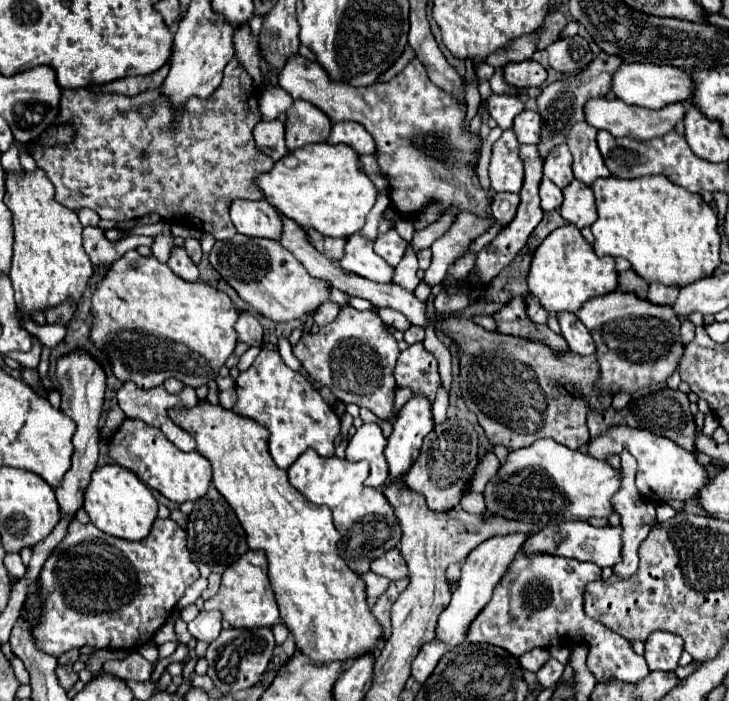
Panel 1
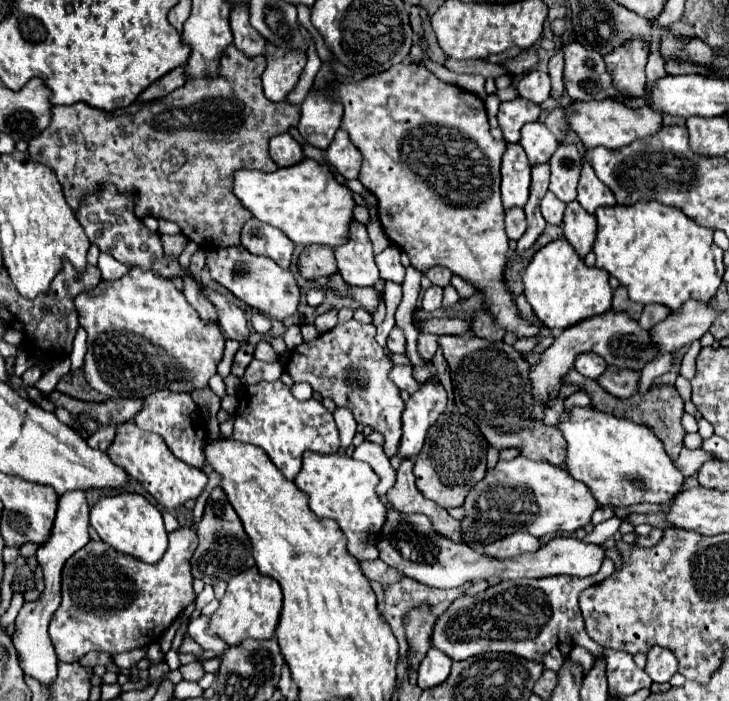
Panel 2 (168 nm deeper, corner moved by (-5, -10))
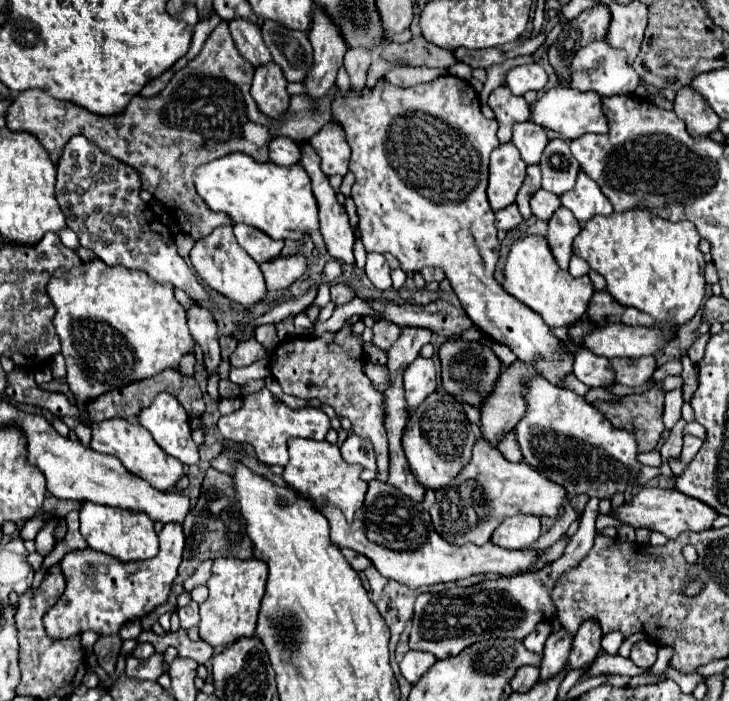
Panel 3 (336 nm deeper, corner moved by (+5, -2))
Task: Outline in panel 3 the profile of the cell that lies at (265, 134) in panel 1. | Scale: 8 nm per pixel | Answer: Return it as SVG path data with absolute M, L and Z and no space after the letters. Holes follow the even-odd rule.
M278 136L270 140L270 160L274 164L282 164L282 166L292 166L296 162L300 162L300 148L294 140L288 140L286 136Z

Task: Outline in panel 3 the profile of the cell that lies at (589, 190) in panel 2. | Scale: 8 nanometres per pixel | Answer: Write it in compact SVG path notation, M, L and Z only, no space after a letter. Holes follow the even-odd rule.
M582 170L578 174L576 186L560 198L562 206L572 210L580 224L586 224L596 214L612 214L612 204L606 200L606 196L602 196L598 184L594 184L594 180L590 180L590 176L586 176Z

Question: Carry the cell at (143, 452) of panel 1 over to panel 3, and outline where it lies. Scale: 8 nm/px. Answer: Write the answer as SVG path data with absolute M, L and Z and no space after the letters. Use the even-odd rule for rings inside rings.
M118 418L118 420L102 420L90 426L92 426L92 442L90 442L92 450L116 456L126 468L130 468L132 474L144 478L146 482L150 482L150 486L158 488L160 492L172 490L178 484L178 480L186 474L184 464L174 460L172 456L166 456L154 444L154 440L150 440L150 432L146 432L146 428L142 428L138 422L128 422L124 418Z

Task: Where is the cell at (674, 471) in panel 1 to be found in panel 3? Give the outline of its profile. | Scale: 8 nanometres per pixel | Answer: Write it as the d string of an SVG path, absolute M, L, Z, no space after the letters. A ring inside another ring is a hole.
M546 378L530 380L528 386L528 410L514 428L526 464L562 484L570 498L588 494L602 500L626 492L628 486L638 486L642 464L638 462L638 440L634 440L632 432L614 428L582 396L568 388L558 388Z

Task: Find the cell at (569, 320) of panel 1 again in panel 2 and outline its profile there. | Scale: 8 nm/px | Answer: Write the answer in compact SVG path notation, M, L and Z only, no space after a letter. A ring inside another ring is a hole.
M586 352L584 356L576 358L576 370L590 380L598 380L600 374L604 374L606 370L606 362L600 356L596 356L594 352Z

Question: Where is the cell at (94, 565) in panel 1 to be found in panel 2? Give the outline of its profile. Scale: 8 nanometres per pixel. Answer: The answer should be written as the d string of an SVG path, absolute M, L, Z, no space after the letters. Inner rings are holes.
M194 528L170 532L168 550L156 564L140 564L140 560L108 548L102 540L90 540L80 548L64 566L62 604L48 628L58 660L76 662L92 650L118 654L158 642L164 630L194 600L190 558L196 540Z

